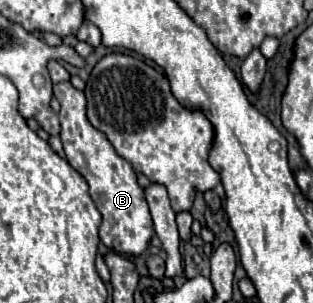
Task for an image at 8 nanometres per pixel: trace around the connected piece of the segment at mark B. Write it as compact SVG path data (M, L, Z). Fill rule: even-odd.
M70 82L54 84L54 96L60 100L60 122L62 122L62 144L70 166L82 174L90 186L90 196L102 214L100 240L112 252L120 254L142 254L154 234L152 218L144 198L144 190L138 186L136 172L128 160L118 156L104 132L94 128L86 118L86 96L76 90Z

